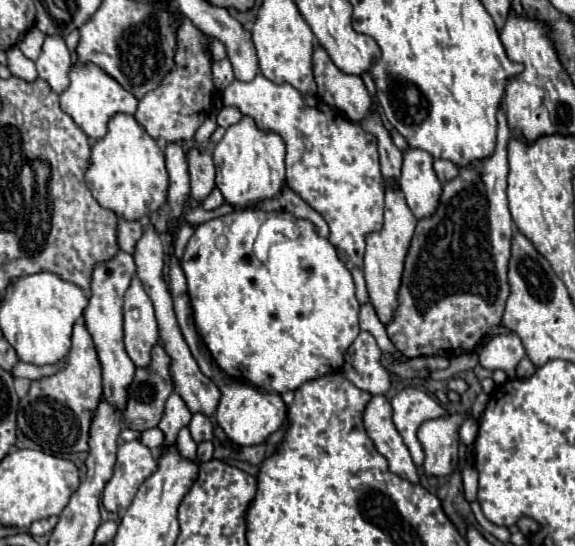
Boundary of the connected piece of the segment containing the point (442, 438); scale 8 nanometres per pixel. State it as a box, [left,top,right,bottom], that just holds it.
[418,412,470,476]

